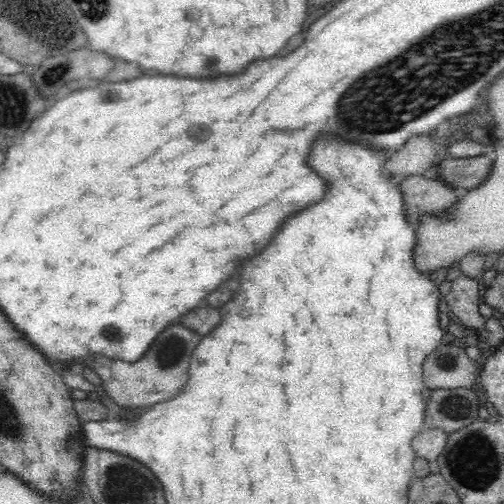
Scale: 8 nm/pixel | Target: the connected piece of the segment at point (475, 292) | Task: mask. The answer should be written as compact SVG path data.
M460 276L451 282L450 293L445 297L445 309L464 328L484 327L486 317L480 314L480 288L476 279Z

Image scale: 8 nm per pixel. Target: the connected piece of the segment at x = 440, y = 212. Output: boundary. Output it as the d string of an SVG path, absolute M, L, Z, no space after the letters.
M410 175L404 180L398 180L398 189L401 190L402 204L406 206L406 212L410 216L410 222L414 228L418 226L418 216L428 212L428 214L434 214L434 216L444 216L446 210L458 200L461 193L458 190L453 190L448 183L444 182L440 178L428 179L420 175Z

